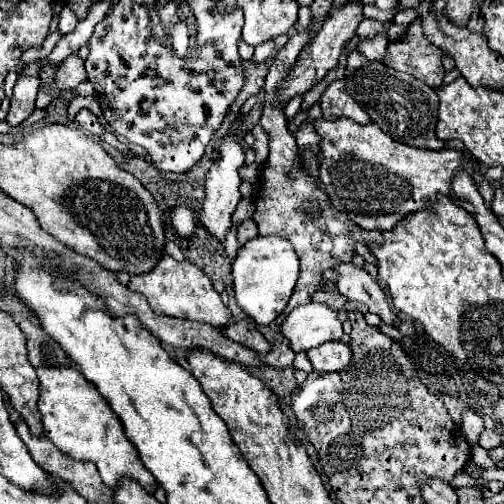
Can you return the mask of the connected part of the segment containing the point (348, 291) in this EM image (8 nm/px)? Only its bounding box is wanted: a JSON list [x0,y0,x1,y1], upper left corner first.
[335,262,399,326]

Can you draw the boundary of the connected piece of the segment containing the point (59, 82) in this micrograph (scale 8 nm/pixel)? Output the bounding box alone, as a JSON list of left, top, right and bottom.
[39,54,87,98]

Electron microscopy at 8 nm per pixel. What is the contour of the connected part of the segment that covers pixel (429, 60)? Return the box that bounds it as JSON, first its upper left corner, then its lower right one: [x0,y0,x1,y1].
[383,20,443,88]

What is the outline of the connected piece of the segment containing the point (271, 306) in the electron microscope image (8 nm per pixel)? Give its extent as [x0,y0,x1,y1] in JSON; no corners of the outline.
[233,236,299,326]

